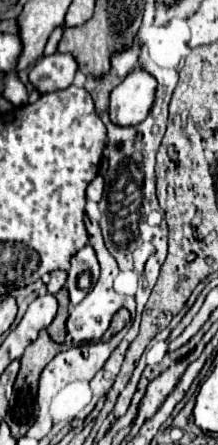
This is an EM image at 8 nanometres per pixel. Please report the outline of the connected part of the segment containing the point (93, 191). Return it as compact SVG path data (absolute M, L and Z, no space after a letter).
M97 175L97 177L91 181L91 185L87 187L87 199L97 203L101 197L103 197L103 177Z

